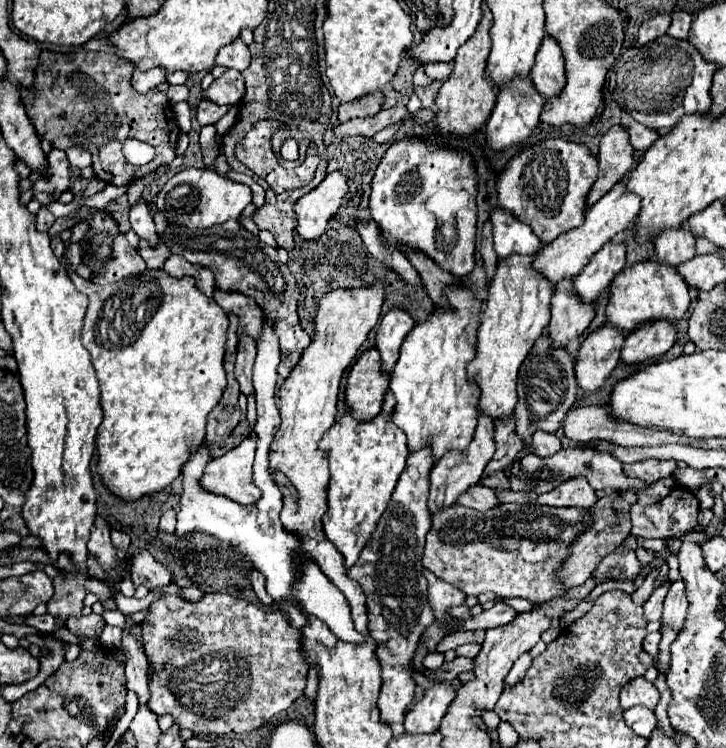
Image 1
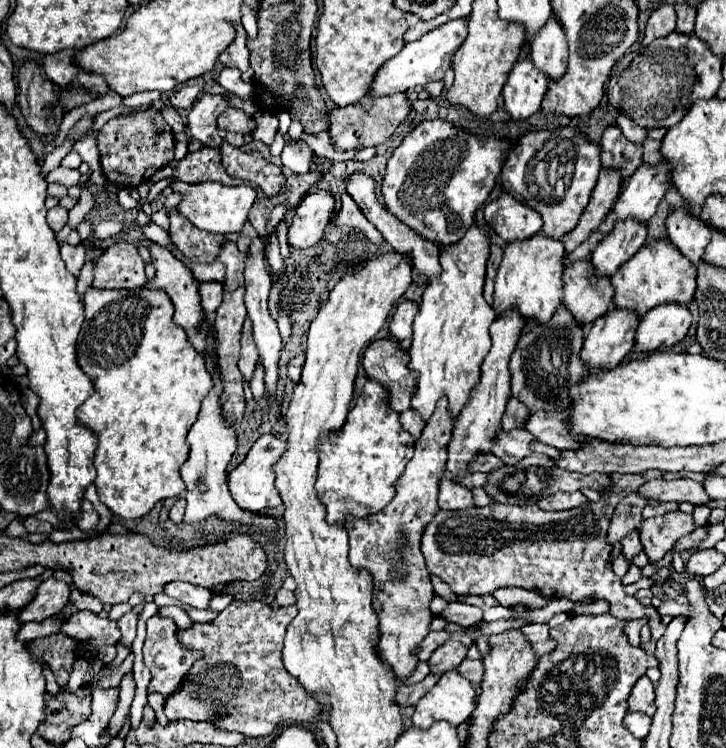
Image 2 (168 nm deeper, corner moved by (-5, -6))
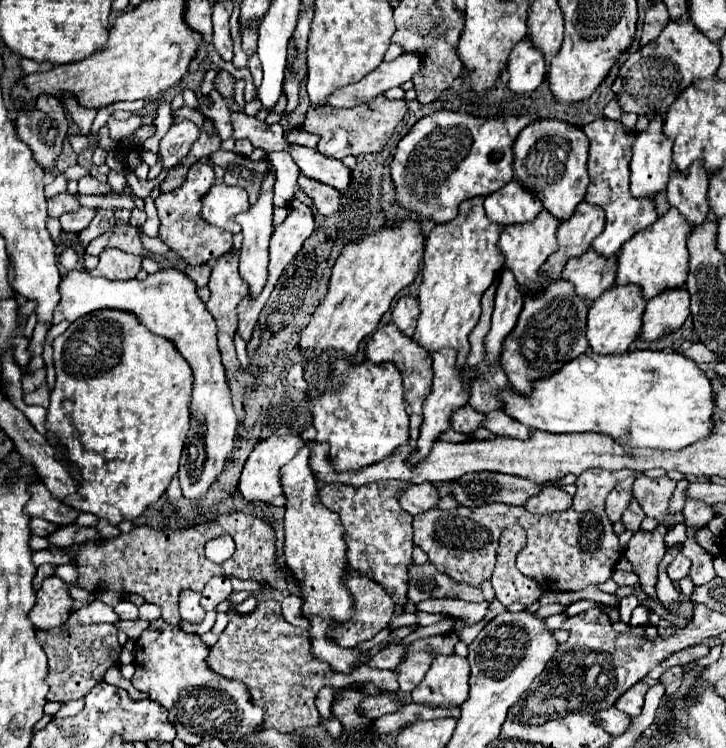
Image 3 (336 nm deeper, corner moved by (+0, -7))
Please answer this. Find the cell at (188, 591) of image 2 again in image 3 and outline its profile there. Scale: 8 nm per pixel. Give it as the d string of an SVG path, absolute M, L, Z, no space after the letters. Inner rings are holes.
M180 592L180 616L190 624L200 624L206 616L206 610L200 606L198 592Z

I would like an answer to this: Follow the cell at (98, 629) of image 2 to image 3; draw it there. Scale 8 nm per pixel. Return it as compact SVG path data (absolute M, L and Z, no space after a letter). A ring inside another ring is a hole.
M132 620L132 622L116 622L114 626L118 628L118 632L124 632L128 638L136 640L136 638L144 632L144 628L148 628L148 622L142 622L142 620Z

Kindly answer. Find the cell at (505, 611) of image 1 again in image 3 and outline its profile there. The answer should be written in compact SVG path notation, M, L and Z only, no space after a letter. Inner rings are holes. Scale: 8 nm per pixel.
M390 644L386 648L382 648L372 660L370 666L372 668L396 668L396 664L400 664L400 660L404 660L404 652L406 652L406 644Z

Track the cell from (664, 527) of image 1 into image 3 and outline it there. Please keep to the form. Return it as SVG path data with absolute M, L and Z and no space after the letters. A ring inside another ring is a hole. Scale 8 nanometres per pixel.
M658 524L652 532L636 532L632 540L628 542L624 556L632 562L634 572L640 576L642 590L646 596L654 598L656 596L656 580L658 580L658 564L666 554L664 546L664 536L666 536L666 526Z

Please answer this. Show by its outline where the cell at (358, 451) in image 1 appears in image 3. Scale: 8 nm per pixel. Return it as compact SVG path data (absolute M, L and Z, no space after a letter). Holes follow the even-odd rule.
M334 362L330 386L312 402L316 442L328 442L328 460L334 472L356 472L372 466L408 444L408 414L402 400L402 376L394 364Z

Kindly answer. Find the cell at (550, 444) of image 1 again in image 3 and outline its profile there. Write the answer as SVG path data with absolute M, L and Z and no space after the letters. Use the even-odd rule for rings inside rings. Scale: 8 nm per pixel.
M462 406L460 410L454 412L452 416L452 428L456 432L464 432L464 434L472 434L476 432L478 428L482 428L482 422L484 422L484 414L476 412L472 406Z

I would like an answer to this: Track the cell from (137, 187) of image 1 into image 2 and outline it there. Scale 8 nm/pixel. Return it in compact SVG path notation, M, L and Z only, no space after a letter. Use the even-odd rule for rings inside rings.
M96 259L86 262L77 278L77 292L80 295L82 301L84 301L84 293L87 288L92 285L94 279L94 266Z

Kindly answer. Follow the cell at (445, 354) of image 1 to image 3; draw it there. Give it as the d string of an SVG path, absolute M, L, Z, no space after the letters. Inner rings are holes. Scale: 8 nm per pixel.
M470 198L460 204L458 216L448 224L436 224L426 238L422 284L420 284L420 316L414 340L432 356L442 348L456 350L456 368L466 368L470 352L470 332L480 320L480 298L502 268L502 254L496 248L500 226L490 222L482 206L484 198Z

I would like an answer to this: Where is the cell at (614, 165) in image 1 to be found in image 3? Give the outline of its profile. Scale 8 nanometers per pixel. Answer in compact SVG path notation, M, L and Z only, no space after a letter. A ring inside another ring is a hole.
M580 202L572 218L560 224L558 228L560 248L558 252L552 254L552 258L548 258L548 262L544 264L544 272L548 272L552 280L560 280L560 272L566 266L566 262L574 256L584 254L592 246L592 240L600 236L600 232L604 230L604 222L606 218L602 208L588 202Z

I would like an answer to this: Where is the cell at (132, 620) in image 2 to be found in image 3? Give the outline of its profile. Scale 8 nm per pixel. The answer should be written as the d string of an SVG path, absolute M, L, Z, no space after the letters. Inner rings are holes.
M128 600L120 602L120 604L114 608L114 612L118 614L120 620L134 620L134 618L138 618L138 608L136 608L132 602L128 602Z

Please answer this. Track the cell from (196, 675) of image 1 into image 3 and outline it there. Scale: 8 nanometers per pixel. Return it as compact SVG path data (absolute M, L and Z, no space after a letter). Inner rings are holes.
M266 602L260 604L254 612L250 614L240 614L238 610L228 610L228 626L220 634L220 640L210 648L208 654L208 666L218 672L220 676L226 676L228 680L240 680L248 686L252 702L258 702L260 708L266 710L262 728L274 728L278 732L292 732L296 728L304 726L318 726L320 724L320 714L316 710L316 696L324 686L332 686L334 690L352 684L352 682L372 682L380 684L382 688L388 688L388 692L398 692L398 680L394 670L378 670L378 668L368 668L360 666L360 670L354 670L350 674L336 674L328 670L328 664L322 664L318 660L312 660L312 654L308 652L308 630L296 628L284 620L280 614L280 608L276 602Z

